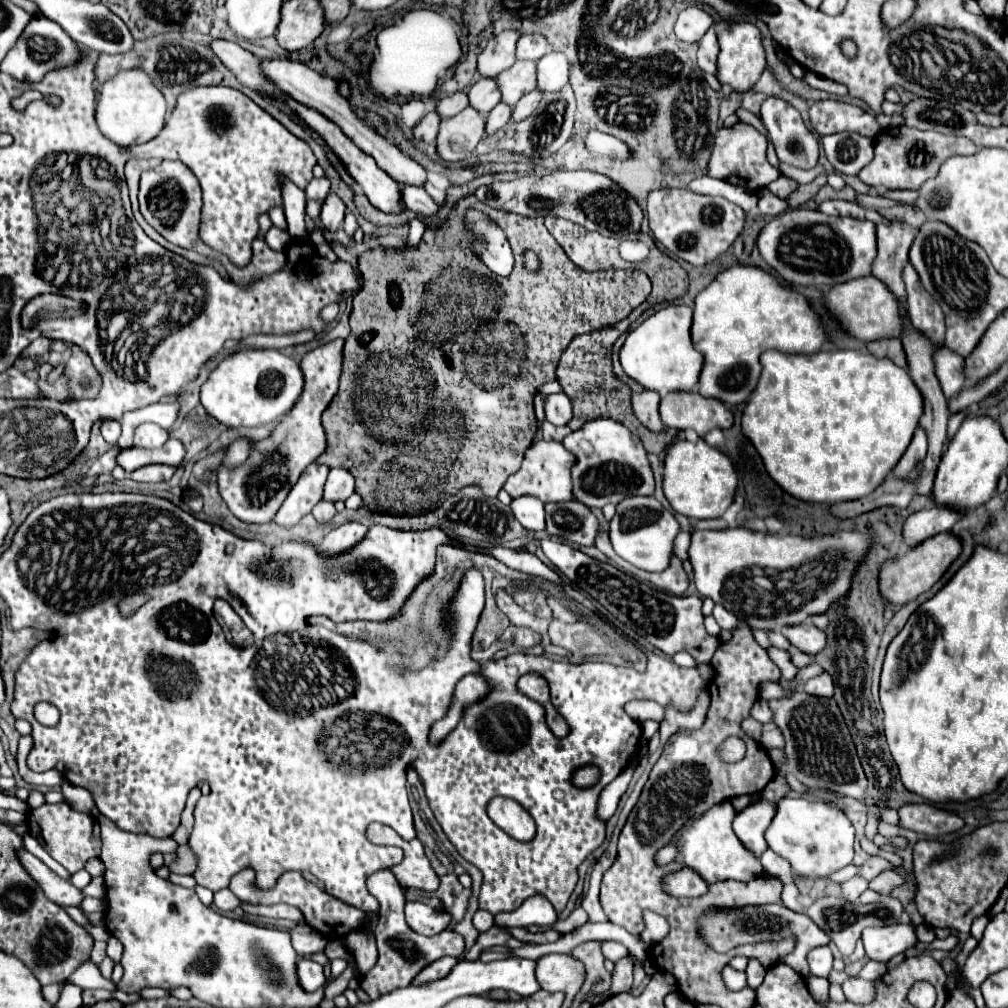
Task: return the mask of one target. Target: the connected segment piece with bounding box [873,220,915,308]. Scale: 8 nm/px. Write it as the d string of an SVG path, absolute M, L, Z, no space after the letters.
M891 220L889 224L877 226L877 258L873 262L873 276L885 282L897 298L901 298L901 306L905 308L905 284L901 278L903 266L909 262L907 252L915 238L915 232L905 226L901 220Z

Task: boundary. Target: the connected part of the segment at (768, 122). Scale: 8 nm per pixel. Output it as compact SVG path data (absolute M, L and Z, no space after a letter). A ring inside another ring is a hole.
M767 98L761 104L761 120L763 120L765 128L769 130L769 136L773 140L773 146L775 146L775 152L777 152L779 160L789 162L789 164L793 164L801 170L811 170L811 168L817 166L819 142L813 136L813 132L805 126L801 114L791 104L787 104L781 98Z

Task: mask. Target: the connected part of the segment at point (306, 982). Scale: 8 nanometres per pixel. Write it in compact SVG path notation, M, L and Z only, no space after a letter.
M299 958L297 960L297 980L299 980L299 986L305 992L317 990L325 982L325 974L323 974L321 964L315 964L311 960Z

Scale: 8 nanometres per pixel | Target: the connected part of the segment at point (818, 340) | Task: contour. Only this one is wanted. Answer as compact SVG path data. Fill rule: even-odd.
M731 266L717 274L717 278L697 294L695 308L693 308L693 346L705 354L705 364L699 376L699 392L709 398L717 398L727 404L741 404L749 398L753 392L759 374L761 374L761 362L759 356L769 350L777 348L783 352L801 352L801 354L813 354L819 352L827 342L831 342L831 336L827 334L823 320L817 316L817 312L811 308L811 302L791 290L781 280L773 278L765 270L757 266Z

